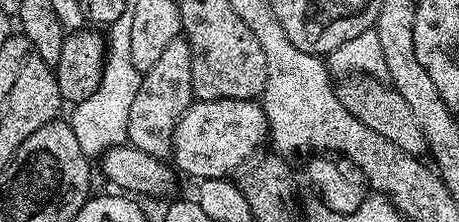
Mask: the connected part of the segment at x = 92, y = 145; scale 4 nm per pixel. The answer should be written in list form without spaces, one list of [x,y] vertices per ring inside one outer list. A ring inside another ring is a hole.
[[[118,17],[118,21],[114,21],[107,28],[104,72],[98,89],[94,89],[94,93],[90,93],[86,101],[71,108],[70,122],[74,137],[78,137],[78,145],[82,145],[89,157],[103,156],[110,148],[128,143],[130,105],[134,102],[142,78],[142,73],[130,58],[130,25],[134,25],[134,19]]]

